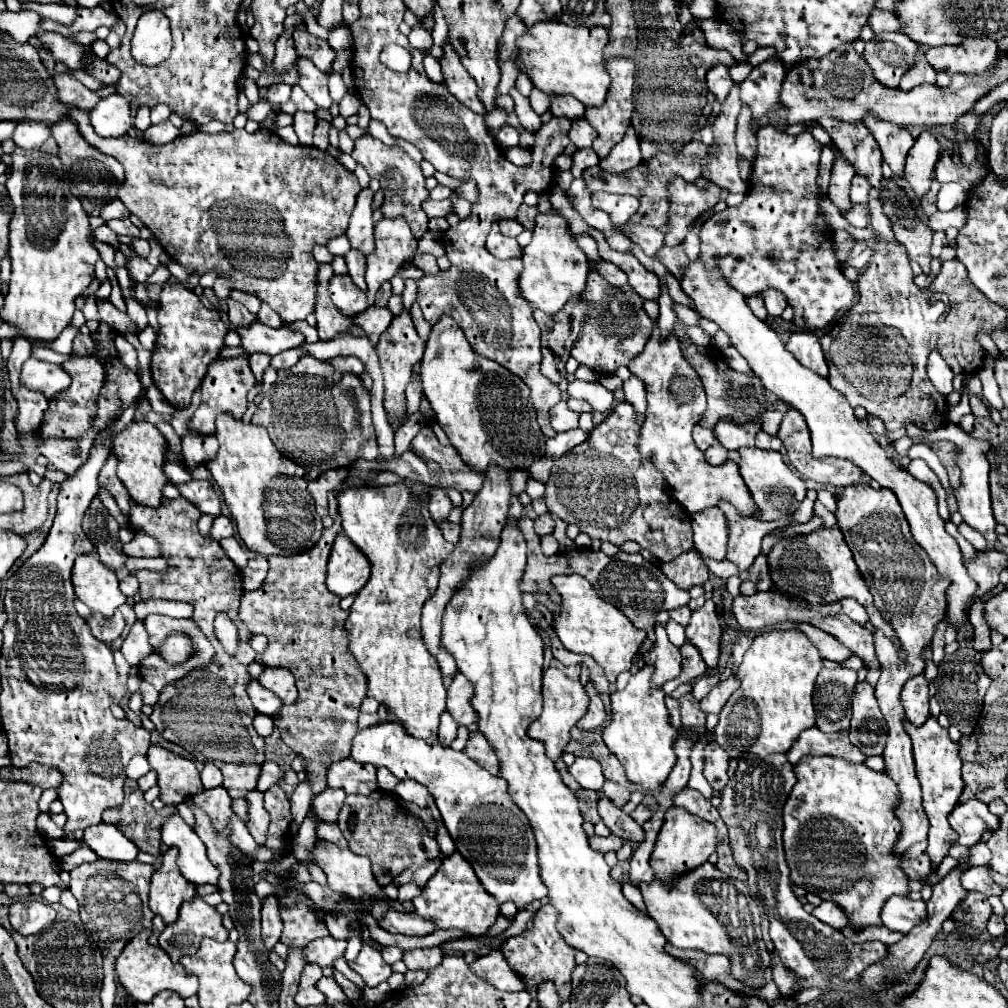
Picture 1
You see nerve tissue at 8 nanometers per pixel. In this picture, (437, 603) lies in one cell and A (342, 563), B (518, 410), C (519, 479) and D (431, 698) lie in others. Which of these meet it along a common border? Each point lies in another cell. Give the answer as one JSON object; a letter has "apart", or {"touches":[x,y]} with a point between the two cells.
{"A":"apart","B":{"touches":[496,465]},"C":{"touches":[510,482]},"D":{"touches":[421,615]}}

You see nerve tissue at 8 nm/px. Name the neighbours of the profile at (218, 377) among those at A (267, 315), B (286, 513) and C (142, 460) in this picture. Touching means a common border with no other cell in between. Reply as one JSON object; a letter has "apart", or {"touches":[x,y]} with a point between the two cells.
{"A":"apart","B":{"touches":[221,412]},"C":"apart"}

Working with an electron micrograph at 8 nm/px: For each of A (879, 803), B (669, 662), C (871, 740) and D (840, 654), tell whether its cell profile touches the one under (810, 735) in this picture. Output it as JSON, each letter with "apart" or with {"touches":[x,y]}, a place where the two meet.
{"A":{"touches":[830,755]},"B":"apart","C":{"touches":[855,746]},"D":"apart"}

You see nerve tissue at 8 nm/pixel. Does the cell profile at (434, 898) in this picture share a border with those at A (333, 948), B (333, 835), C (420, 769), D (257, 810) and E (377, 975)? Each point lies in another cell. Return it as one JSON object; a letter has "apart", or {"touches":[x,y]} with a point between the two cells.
{"A":"apart","B":"apart","C":{"touches":[477,876]},"D":"apart","E":"apart"}

